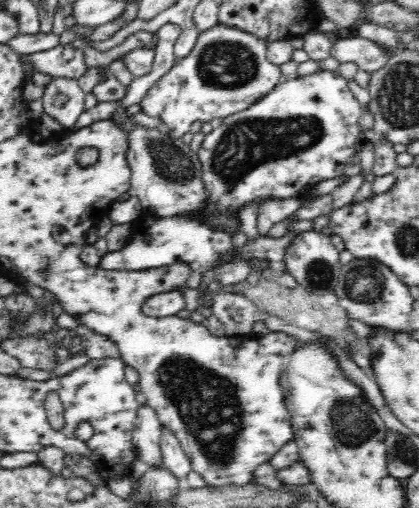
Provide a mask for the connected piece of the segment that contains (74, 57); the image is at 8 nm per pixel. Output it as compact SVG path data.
M59 44L47 51L37 51L29 55L20 55L21 64L31 64L35 71L52 77L68 77L79 79L87 69L85 53L72 44Z

